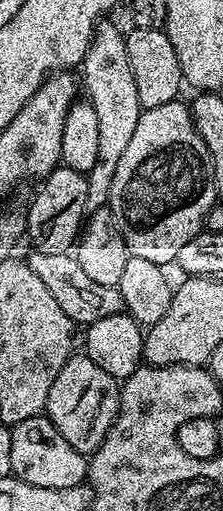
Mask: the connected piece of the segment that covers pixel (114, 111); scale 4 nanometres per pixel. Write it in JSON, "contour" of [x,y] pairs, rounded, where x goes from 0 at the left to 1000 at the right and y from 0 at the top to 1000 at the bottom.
{"contour":[[[453,43],[430,51],[430,63],[413,68],[404,98],[386,98],[386,114],[368,127],[368,180],[399,204],[422,207],[422,223],[439,223],[439,309],[422,325],[395,335],[386,356],[386,417],[435,415],[444,407],[480,401],[493,387],[493,364],[511,364],[511,341],[529,335],[529,315],[565,294],[601,254],[619,247],[619,231],[632,223],[632,207],[619,200],[619,176],[601,162],[601,137],[583,137],[583,106],[565,106],[561,65],[525,59],[516,45]]]}

